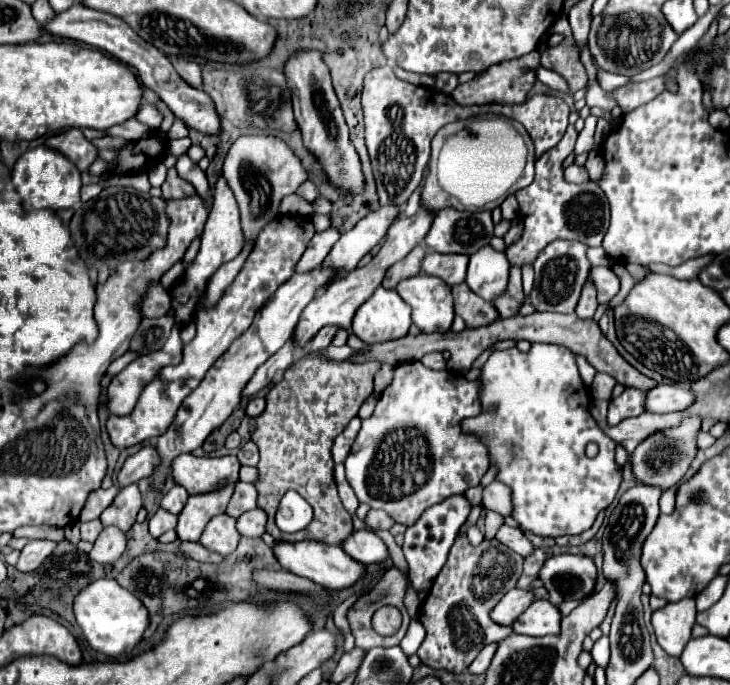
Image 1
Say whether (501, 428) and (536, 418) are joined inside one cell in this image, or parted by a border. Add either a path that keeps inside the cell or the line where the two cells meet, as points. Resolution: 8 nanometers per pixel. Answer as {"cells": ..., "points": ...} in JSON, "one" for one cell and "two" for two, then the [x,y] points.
{"cells":"one","points":[[516,413]]}

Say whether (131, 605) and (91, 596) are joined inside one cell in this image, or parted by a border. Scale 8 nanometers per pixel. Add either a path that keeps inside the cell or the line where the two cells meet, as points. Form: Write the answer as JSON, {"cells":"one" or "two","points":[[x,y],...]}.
{"cells":"one","points":[[111,606]]}

